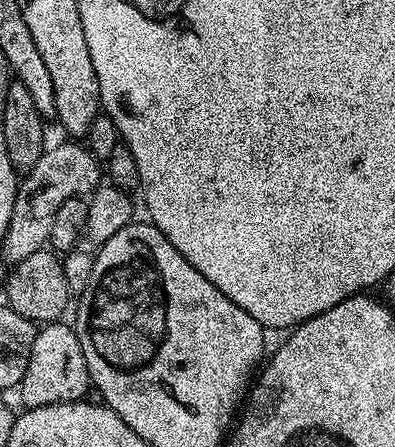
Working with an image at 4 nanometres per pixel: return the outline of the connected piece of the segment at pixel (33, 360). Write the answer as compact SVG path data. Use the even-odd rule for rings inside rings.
M49 323L38 328L37 338L31 347L27 371L19 386L19 394L28 408L54 405L64 401L79 401L90 392L91 382L87 363L83 359L83 347L79 347L77 333L72 324Z

